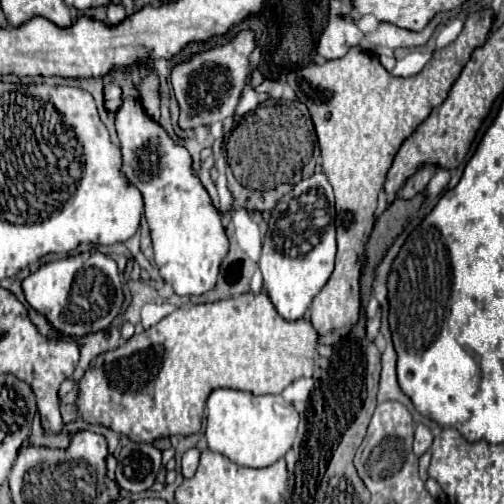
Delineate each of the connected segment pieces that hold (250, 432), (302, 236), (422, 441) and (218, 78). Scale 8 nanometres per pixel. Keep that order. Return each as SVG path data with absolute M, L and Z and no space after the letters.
M215 389L207 399L207 445L243 467L267 467L281 459L297 435L299 413L281 395L253 395L235 389Z
M313 173L311 177L301 179L275 205L275 209L269 217L267 235L263 241L263 253L259 259L259 267L263 273L263 283L265 283L265 289L269 293L269 299L281 317L295 321L307 313L313 297L321 291L321 287L327 283L327 279L333 273L335 251L337 251L337 239L335 239L335 195L333 195L333 187L329 185L329 179L325 177L325 173Z
M417 425L415 427L415 443L413 443L413 451L417 457L421 457L433 443L433 435L431 435L431 429L427 425Z
M243 31L223 47L213 47L205 53L199 53L189 63L177 65L171 71L171 85L181 105L179 117L181 129L191 129L197 125L209 127L215 121L223 121L235 113L241 89L245 85L245 77L249 73L249 55L253 49L255 49L253 33Z

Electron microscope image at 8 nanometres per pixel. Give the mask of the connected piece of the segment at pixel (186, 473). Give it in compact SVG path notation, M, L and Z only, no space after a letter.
M189 449L189 451L183 455L183 477L185 477L185 479L193 477L195 469L197 469L197 463L199 463L199 449Z

